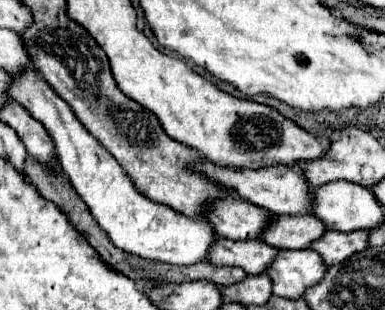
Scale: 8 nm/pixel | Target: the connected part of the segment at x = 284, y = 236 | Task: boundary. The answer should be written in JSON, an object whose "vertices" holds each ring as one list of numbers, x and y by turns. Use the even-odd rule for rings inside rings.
{"vertices":[[308,214,308,216,278,216,270,222,270,226,264,230,262,240,276,248,292,248,292,250,304,250,310,248,316,238,322,238,326,234,326,226,320,218]]}

